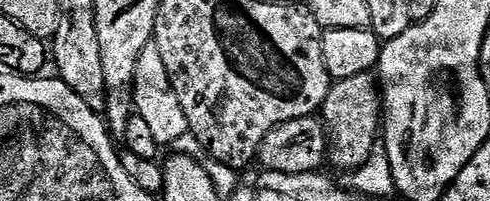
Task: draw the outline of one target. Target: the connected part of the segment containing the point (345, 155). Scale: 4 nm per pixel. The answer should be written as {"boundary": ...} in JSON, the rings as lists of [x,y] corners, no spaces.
{"boundary":[[[373,71],[358,73],[356,77],[343,77],[330,86],[327,101],[319,112],[325,130],[329,132],[330,164],[334,163],[342,173],[355,170],[367,157],[371,157],[379,143],[379,132],[383,127],[383,96],[379,79]]]}

